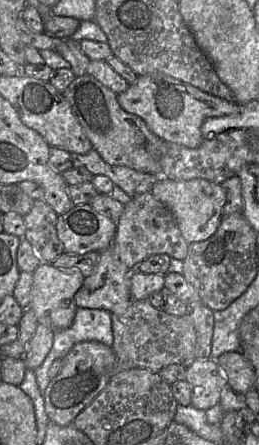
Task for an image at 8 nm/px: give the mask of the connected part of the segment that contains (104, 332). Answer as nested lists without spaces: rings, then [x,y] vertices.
[[[77,308],[72,325],[54,331],[53,345],[44,362],[34,371],[36,381],[42,392],[51,379],[49,368],[56,359],[63,357],[80,342],[97,341],[109,347],[113,344],[112,313],[103,309]]]

